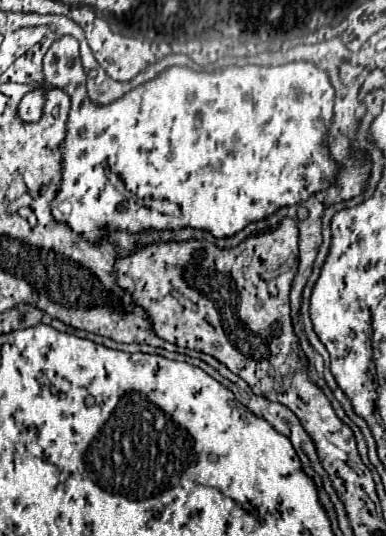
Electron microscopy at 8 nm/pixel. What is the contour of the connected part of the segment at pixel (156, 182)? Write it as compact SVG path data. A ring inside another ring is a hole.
M63 37L51 46L43 58L44 78L51 87L63 89L71 95L71 111L67 121L67 137L61 147L63 155L63 187L61 193L53 201L53 215L55 219L67 223L73 231L81 233L87 239L99 241L113 229L127 229L129 233L139 233L147 229L179 229L179 227L193 227L193 229L207 229L213 233L213 237L229 237L241 231L247 223L265 219L273 215L283 205L297 205L303 199L311 197L315 191L323 191L327 183L333 179L333 173L337 173L339 165L331 161L327 149L325 149L325 133L329 119L333 117L333 95L331 83L327 75L317 69L313 63L307 61L293 61L285 65L275 67L259 67L259 65L245 65L245 67L227 67L219 73L205 73L205 71L193 71L187 67L169 67L165 73L157 75L153 81L133 89L123 99L115 101L113 105L99 107L91 103L85 95L85 81L83 81L83 67L79 59L79 43L73 37ZM159 203L171 203L177 207L177 213L169 215L169 209L161 209Z

